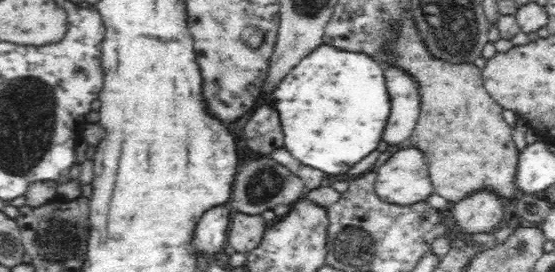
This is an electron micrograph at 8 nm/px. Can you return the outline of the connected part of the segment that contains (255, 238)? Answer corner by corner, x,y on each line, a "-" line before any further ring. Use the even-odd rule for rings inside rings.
241,212
230,218
228,243
235,252
246,253
259,244
267,222
261,215
245,215

